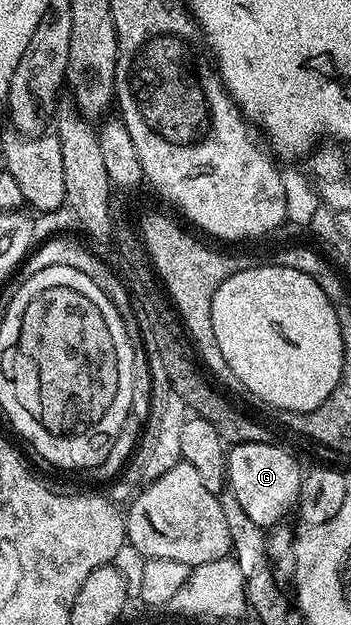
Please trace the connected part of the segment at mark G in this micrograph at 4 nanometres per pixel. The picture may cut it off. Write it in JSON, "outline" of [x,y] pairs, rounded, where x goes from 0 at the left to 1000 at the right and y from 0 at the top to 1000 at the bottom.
{"outline":[[[675,709],[650,723],[647,778],[678,798],[689,816],[749,846],[772,846],[821,824],[821,816],[846,810],[855,797],[860,752],[843,734],[809,715],[769,709]]]}

